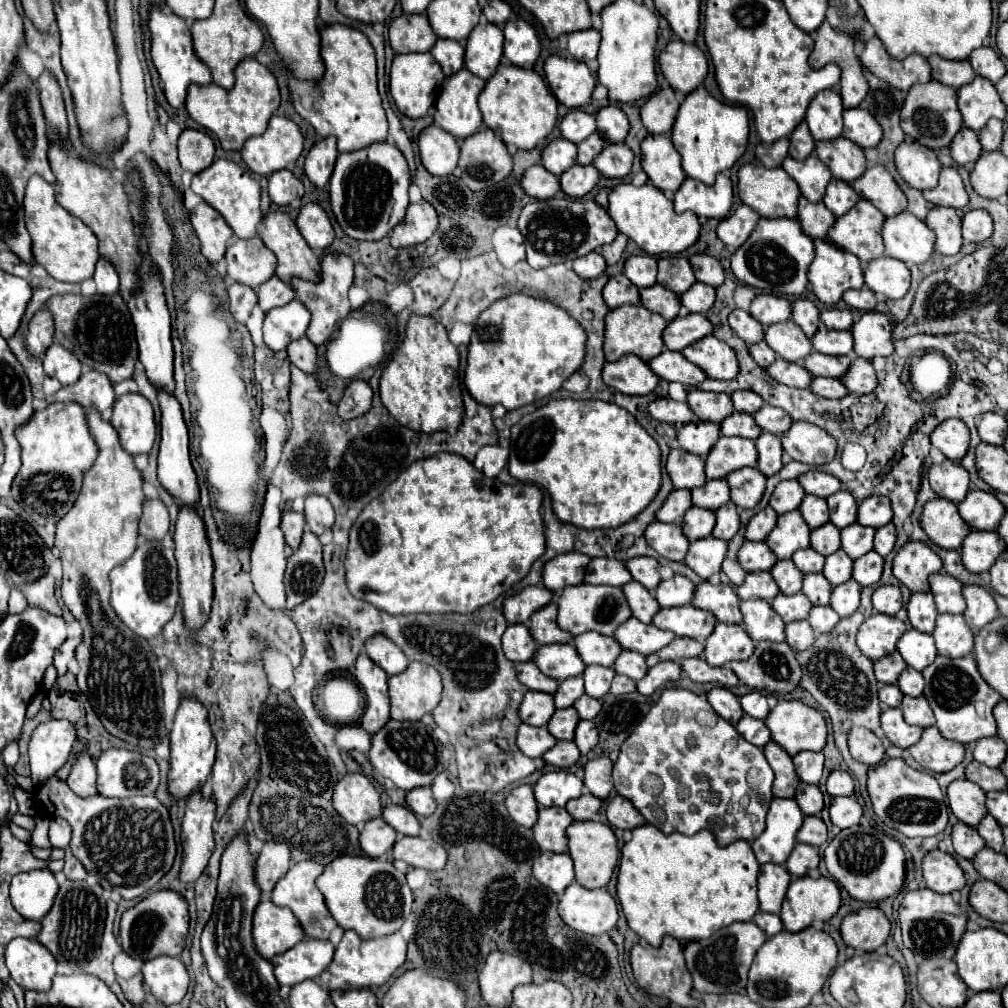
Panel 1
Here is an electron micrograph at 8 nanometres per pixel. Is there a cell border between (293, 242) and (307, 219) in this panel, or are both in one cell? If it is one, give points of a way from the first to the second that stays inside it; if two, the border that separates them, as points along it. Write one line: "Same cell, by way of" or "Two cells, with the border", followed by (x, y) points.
Two cells, with the border (295, 220), (296, 226), (304, 240), (306, 240), (307, 245), (320, 256)

